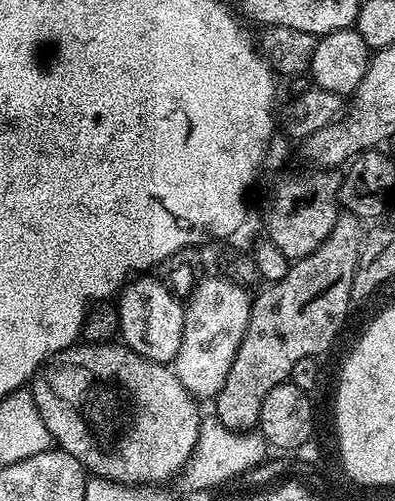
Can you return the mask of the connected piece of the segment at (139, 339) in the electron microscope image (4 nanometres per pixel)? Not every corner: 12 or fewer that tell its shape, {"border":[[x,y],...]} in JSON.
{"border":[[127,280],[120,337],[144,359],[170,363],[186,310],[168,284]]}

